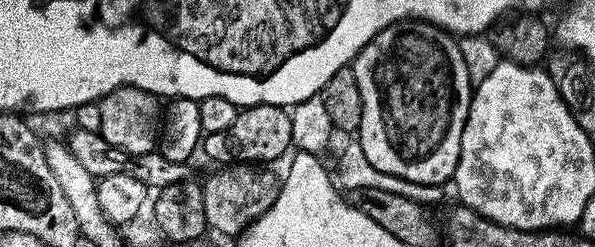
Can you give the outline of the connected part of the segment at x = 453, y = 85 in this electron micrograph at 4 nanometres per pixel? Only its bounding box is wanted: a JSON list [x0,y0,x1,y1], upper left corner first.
[352,20,472,185]

